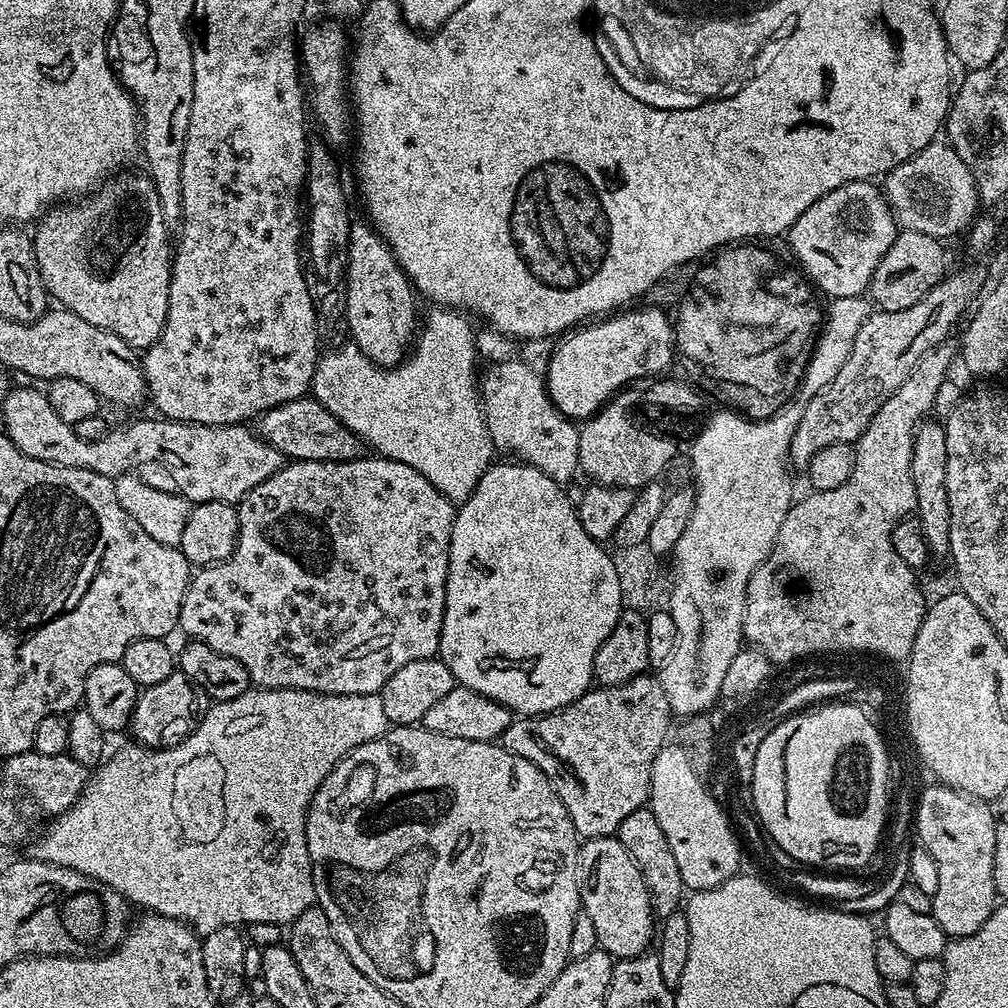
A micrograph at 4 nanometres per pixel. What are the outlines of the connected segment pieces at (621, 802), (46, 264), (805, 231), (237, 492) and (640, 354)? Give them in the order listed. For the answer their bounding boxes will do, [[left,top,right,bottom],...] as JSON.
[[502,675,674,838],[30,170,172,350],[786,180,897,298],[2,386,286,505],[546,308,674,417]]

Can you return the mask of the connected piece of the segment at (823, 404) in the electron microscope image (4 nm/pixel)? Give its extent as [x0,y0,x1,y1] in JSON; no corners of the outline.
[788,264,988,470]

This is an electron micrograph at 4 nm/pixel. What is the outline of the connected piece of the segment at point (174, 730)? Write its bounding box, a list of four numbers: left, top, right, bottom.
[130,670,202,748]

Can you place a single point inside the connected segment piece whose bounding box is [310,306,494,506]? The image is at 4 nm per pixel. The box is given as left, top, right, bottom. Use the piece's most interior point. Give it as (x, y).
(426, 412)

